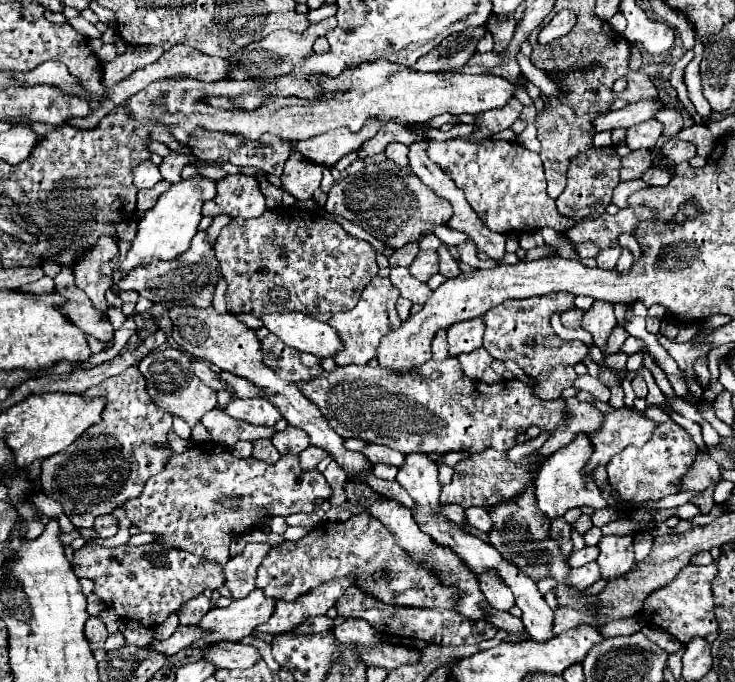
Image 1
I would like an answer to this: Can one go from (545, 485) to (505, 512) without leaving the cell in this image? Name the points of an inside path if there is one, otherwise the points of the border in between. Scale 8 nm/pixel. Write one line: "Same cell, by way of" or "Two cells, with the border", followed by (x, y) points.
Two cells, with the border (540, 463), (541, 469), (540, 474), (535, 480), (534, 493), (536, 494), (540, 511), (545, 513), (546, 517), (549, 517), (551, 520)

